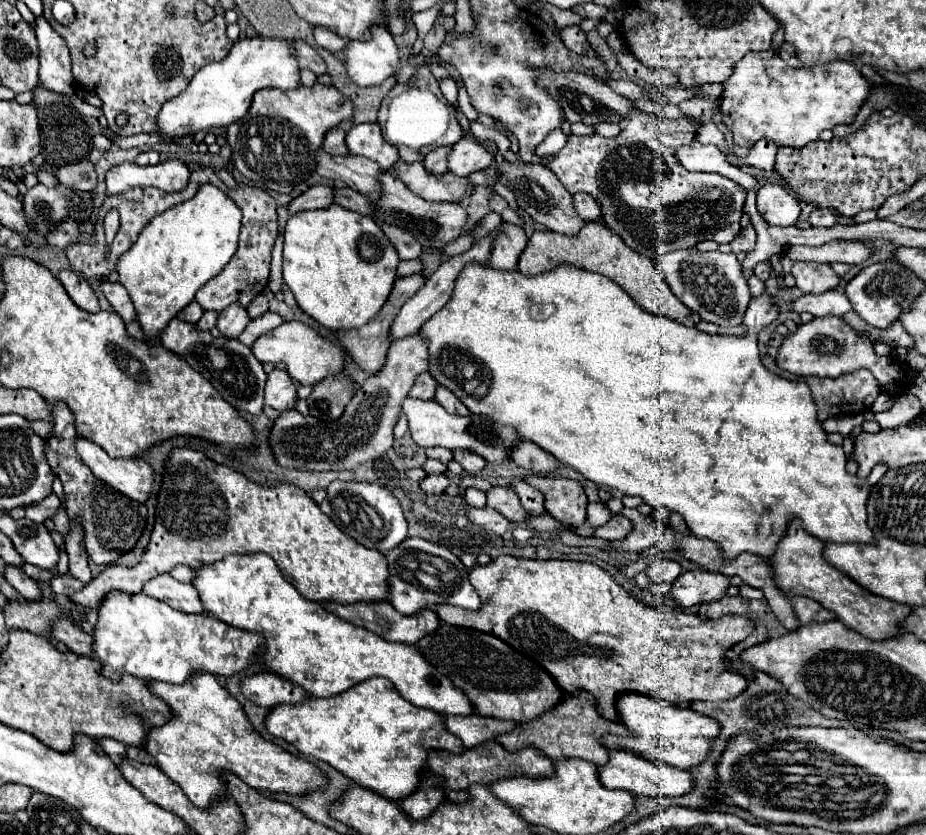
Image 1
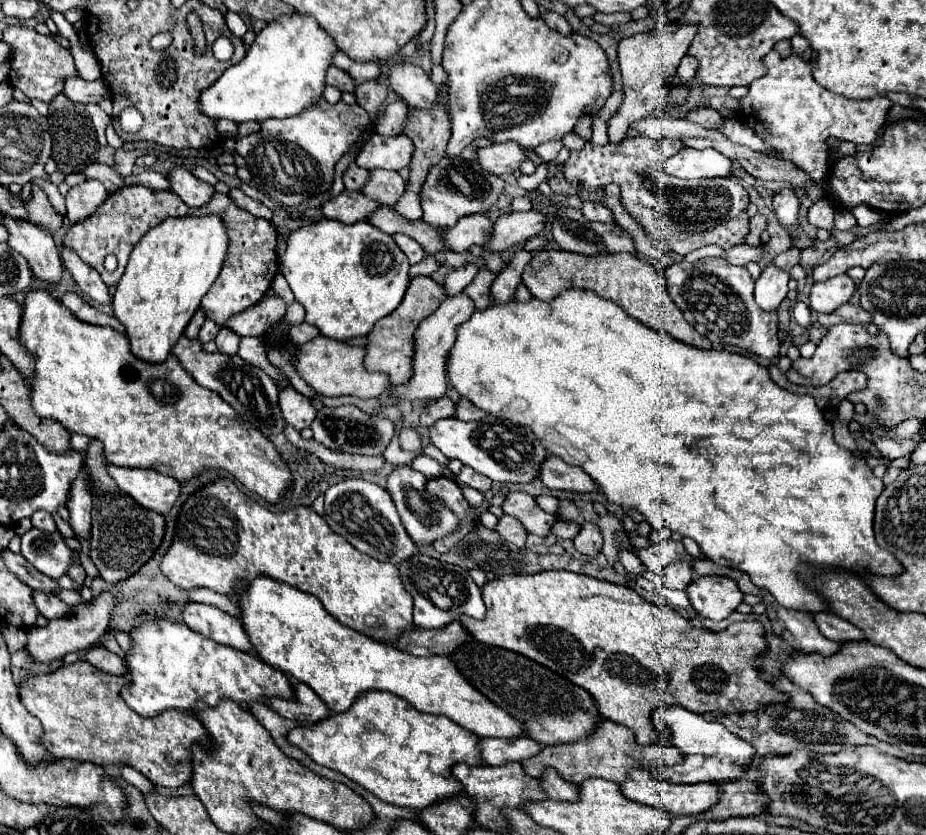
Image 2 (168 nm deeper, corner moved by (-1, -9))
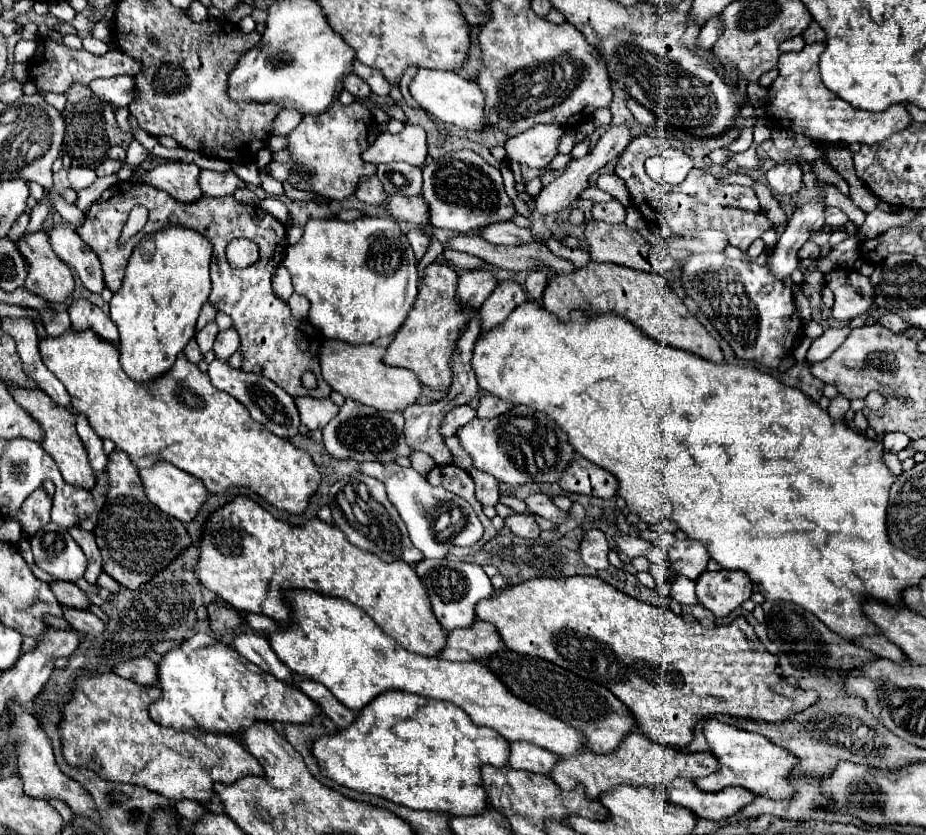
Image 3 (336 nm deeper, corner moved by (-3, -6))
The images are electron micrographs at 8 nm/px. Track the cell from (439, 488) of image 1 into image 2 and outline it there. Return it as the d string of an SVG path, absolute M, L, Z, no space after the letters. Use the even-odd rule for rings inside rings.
M446 477L430 479L426 483L426 491L428 491L428 495L438 497L460 521L460 525L458 525L458 529L454 533L450 533L446 537L440 537L436 541L436 545L434 545L440 553L446 553L456 541L460 541L476 525L476 521L472 519L472 507L468 505L464 495L460 493L460 487L452 479L446 479Z

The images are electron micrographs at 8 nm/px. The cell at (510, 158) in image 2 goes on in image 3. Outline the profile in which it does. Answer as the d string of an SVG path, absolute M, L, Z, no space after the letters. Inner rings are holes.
M556 124L532 126L506 142L506 156L508 160L526 164L530 168L548 168L552 158L558 154L560 138L566 132L566 126Z

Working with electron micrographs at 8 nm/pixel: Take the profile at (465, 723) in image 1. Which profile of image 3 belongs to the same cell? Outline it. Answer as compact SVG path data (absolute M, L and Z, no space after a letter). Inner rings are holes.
M512 742L510 752L510 766L514 770L526 770L542 776L550 776L554 764L558 762L558 756L552 752L546 752L546 748L528 744L528 742Z

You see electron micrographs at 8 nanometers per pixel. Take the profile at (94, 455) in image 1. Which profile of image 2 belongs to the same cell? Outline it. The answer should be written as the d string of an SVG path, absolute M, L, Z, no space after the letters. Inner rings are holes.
M106 465L106 471L138 505L162 515L170 511L180 493L180 483L176 479L164 477L152 469L120 469L116 465Z

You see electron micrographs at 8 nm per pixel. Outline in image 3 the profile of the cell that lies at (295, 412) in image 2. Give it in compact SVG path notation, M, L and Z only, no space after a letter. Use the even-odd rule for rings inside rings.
M310 396L298 398L296 406L300 412L300 420L308 430L322 430L340 410L330 398L310 398Z

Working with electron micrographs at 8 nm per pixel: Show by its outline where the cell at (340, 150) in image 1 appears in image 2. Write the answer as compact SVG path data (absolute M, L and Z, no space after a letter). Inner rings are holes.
M352 163L352 165L344 171L342 179L344 179L346 189L360 191L360 189L364 187L364 181L368 181L368 171L366 171L366 169L362 169L362 167L358 167L356 163Z

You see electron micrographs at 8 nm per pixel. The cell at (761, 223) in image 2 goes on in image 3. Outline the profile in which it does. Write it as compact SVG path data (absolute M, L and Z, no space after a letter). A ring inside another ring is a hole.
M756 182L754 190L756 190L756 196L758 196L758 200L760 200L760 206L762 206L764 214L774 222L774 226L784 224L784 222L786 222L786 214L784 214L784 210L782 210L780 202L776 200L776 196L770 192L770 188L764 186L764 184L760 184L760 182Z

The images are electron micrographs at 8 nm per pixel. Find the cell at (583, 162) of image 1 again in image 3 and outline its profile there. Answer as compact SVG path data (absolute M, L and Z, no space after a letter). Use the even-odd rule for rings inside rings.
M640 136L634 138L626 150L620 154L616 164L616 174L626 182L632 204L642 212L646 220L664 218L666 224L674 232L686 232L686 230L720 230L728 238L728 244L740 248L742 252L748 250L748 246L758 240L766 230L772 228L772 222L764 216L758 198L752 188L736 186L736 184L718 184L716 178L710 176L710 182L682 182L678 186L660 186L654 180L650 180L644 172L646 158L666 150L670 146L664 138L652 138L652 136Z

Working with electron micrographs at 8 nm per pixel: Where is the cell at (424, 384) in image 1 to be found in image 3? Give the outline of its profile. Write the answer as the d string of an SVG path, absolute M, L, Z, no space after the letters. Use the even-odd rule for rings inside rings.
M456 406L454 410L450 410L440 426L440 434L442 436L454 436L464 424L468 424L472 418L476 416L476 410L470 406Z

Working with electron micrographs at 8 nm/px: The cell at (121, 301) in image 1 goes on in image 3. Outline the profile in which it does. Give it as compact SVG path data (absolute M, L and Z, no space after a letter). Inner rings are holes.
M58 224L48 232L48 238L52 238L52 250L56 256L78 272L82 284L90 292L100 294L104 290L100 260L82 242L82 238L76 234L76 228L70 224Z

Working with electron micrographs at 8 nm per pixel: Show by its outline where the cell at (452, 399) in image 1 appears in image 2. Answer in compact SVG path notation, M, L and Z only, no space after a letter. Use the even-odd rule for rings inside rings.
M460 399L456 403L456 413L454 413L456 419L460 421L480 421L486 417L486 413L482 409L476 409L468 399Z

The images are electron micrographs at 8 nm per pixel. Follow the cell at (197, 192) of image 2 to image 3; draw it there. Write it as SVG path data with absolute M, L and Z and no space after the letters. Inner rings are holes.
M202 170L200 186L202 186L202 192L210 194L210 196L232 196L238 188L246 188L246 182L242 178L238 178L232 170L228 170L228 172Z

